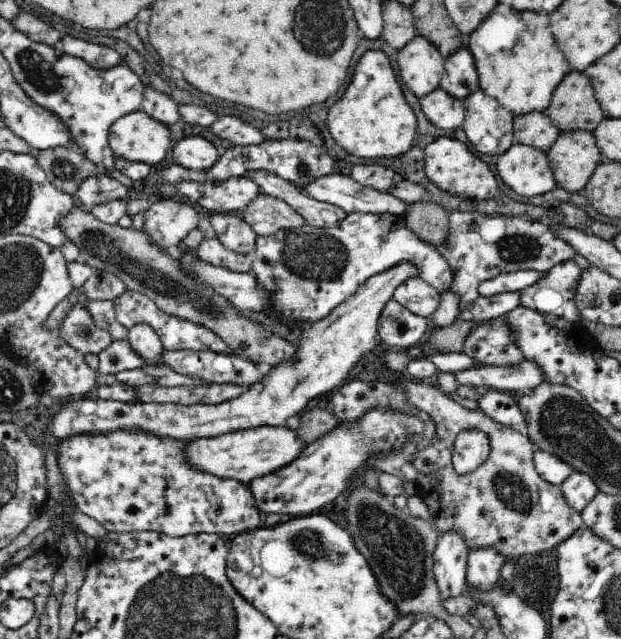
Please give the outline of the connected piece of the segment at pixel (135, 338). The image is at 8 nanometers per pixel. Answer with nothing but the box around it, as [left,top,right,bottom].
[127,322,165,363]

